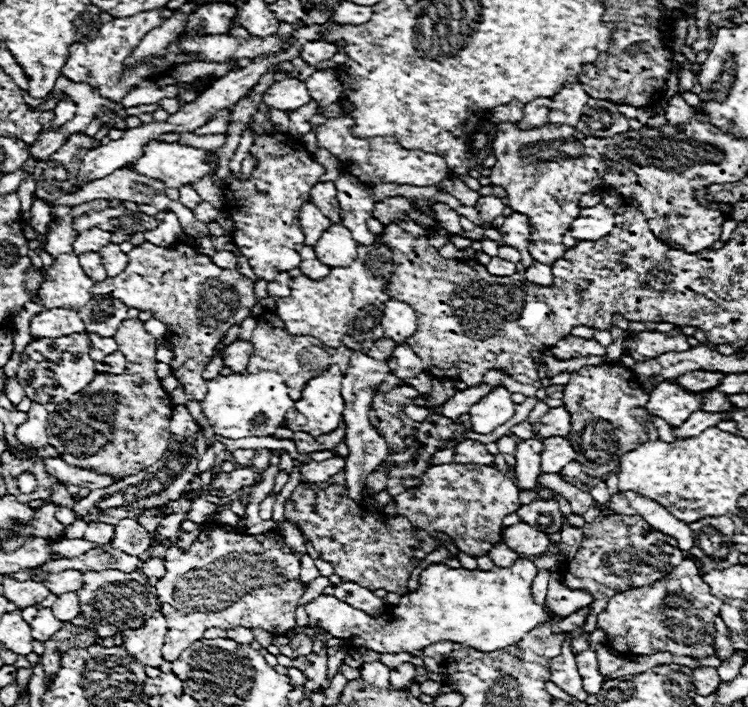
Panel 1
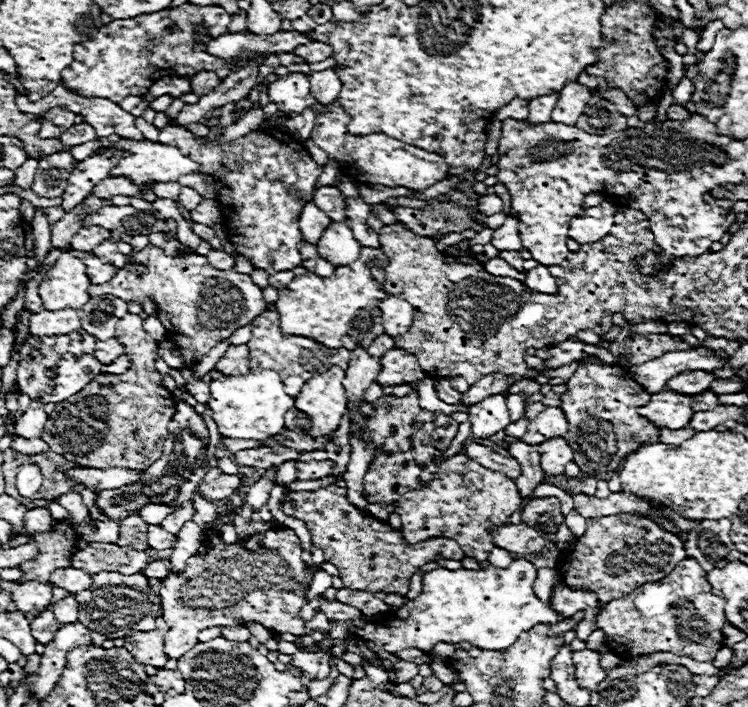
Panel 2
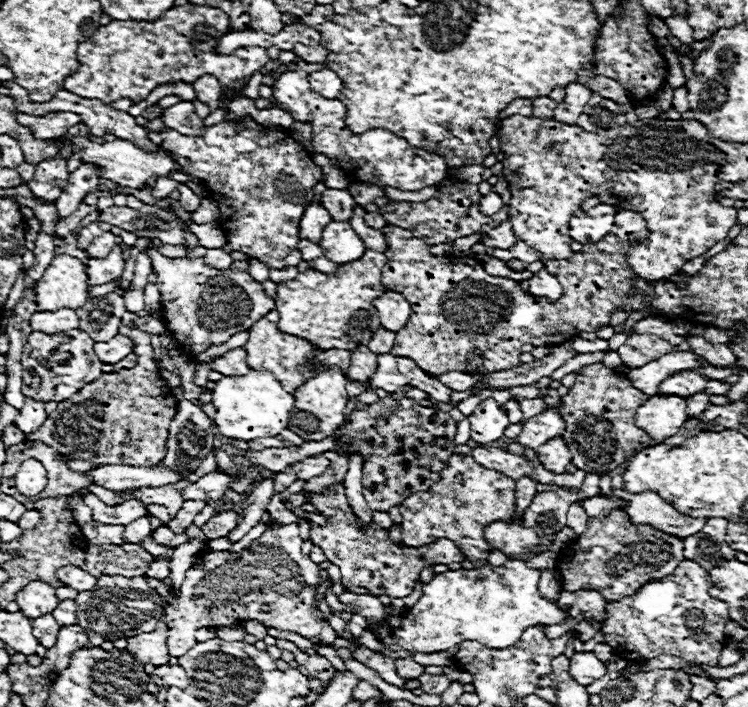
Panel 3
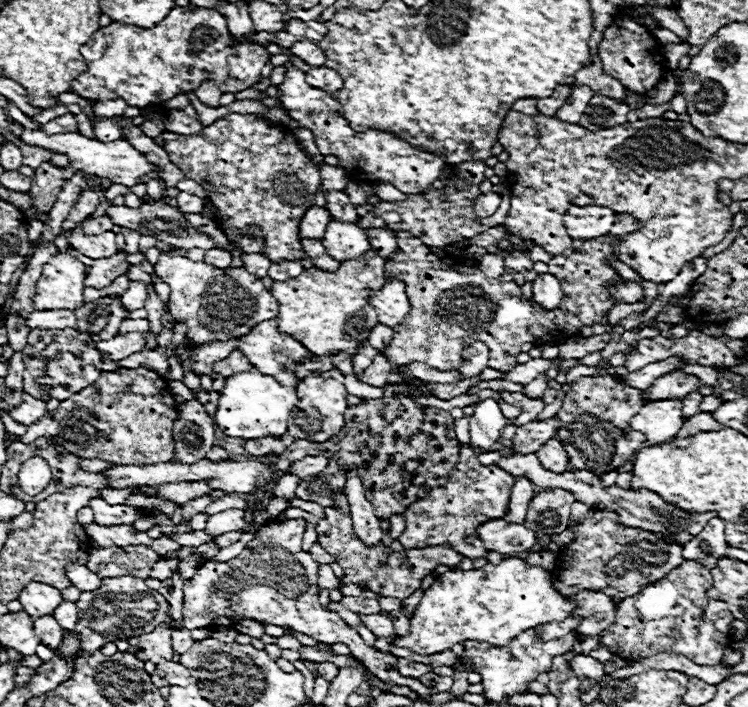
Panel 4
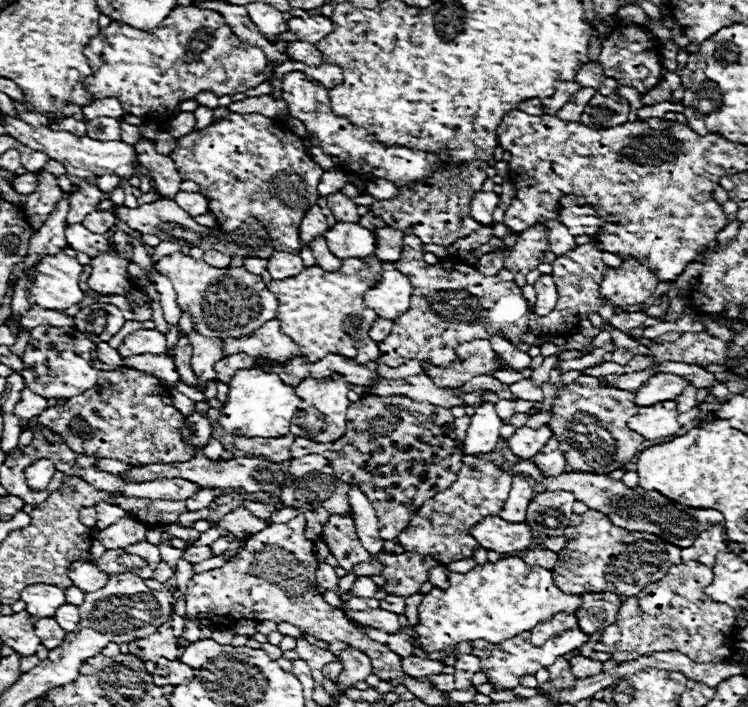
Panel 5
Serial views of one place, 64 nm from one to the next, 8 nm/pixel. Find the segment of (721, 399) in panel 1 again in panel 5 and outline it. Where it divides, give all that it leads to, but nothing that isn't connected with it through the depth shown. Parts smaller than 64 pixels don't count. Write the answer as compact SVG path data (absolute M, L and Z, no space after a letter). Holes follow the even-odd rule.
M690 386L690 390L686 390L686 394L682 394L682 398L676 398L676 402L678 402L680 412L690 412L696 406L696 388Z

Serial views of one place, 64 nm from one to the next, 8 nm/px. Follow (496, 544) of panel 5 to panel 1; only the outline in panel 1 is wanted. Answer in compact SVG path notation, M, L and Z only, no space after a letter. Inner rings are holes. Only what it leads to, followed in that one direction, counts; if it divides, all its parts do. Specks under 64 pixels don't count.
M518 522L514 526L508 526L502 530L502 540L514 550L518 552L522 558L530 558L530 556L542 556L548 552L550 548L550 538L548 534Z

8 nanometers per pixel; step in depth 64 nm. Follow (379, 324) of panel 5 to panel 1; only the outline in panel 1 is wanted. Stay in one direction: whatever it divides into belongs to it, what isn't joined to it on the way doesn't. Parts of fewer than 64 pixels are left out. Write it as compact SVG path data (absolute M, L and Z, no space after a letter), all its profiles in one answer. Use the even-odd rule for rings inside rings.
M382 338L382 340L374 342L374 346L370 348L368 354L370 354L370 358L374 358L378 362L388 362L390 356L392 356L392 352L394 352L394 348L396 348L394 342L390 342L388 338Z

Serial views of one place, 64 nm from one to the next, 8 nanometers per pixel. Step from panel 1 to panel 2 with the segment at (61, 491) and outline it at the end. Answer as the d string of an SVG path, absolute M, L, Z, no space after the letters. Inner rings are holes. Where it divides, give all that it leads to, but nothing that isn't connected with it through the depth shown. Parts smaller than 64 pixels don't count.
M78 492L62 494L56 502L58 502L60 506L64 506L64 508L74 516L74 522L82 522L84 518L88 518L88 510L84 508L84 502L82 502L82 498L80 498Z

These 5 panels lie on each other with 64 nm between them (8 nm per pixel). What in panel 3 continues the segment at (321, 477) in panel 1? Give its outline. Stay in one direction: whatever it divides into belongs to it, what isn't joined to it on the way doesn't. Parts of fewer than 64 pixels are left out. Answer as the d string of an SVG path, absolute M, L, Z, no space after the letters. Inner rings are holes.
M310 456L310 458L304 458L302 462L292 464L292 468L300 480L310 480L314 476L320 476L326 472L328 466L330 466L330 460L326 460L324 456L316 456L316 458Z

